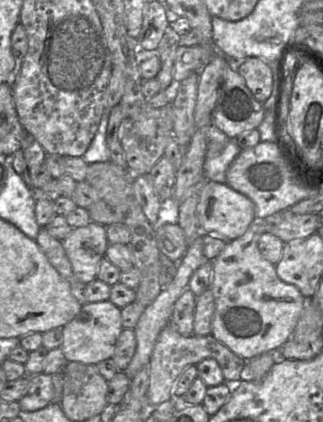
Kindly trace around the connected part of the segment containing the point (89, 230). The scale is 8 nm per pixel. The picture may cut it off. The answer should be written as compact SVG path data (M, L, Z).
M91 221L86 226L73 228L62 245L79 282L86 285L97 279L109 245L106 226Z

